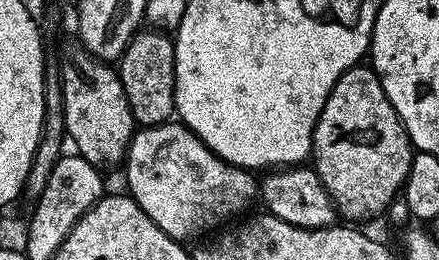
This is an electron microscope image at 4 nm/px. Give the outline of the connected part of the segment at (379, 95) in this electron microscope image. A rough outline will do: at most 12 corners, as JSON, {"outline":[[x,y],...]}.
{"outline":[[373,68],[314,128],[312,168],[347,222],[385,214],[415,155]]}

